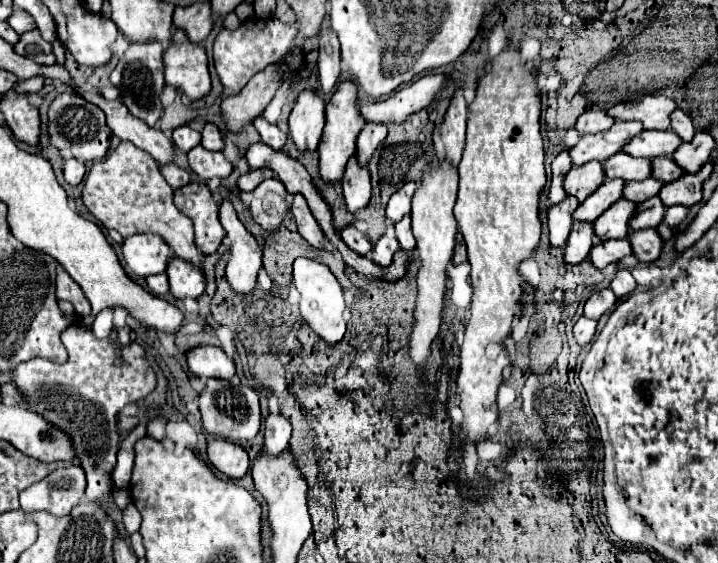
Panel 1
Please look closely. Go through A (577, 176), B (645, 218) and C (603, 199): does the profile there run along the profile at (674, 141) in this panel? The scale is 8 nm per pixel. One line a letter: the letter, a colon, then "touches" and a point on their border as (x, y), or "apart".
A: apart
B: apart
C: apart

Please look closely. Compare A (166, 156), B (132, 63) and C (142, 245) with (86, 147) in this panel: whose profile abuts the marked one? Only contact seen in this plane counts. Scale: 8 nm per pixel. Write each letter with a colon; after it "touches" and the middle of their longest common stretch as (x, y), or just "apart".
A: touches (100, 109)
B: apart
C: apart

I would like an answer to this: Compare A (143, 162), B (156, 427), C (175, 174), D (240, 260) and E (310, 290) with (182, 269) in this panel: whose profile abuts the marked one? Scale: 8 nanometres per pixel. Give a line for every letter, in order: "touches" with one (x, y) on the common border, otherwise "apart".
A: touches (187, 260)
B: apart
C: apart
D: apart
E: apart

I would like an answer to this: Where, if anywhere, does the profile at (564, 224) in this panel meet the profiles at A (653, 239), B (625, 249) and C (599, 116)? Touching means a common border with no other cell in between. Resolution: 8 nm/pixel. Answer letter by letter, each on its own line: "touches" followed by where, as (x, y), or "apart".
A: apart
B: apart
C: apart

